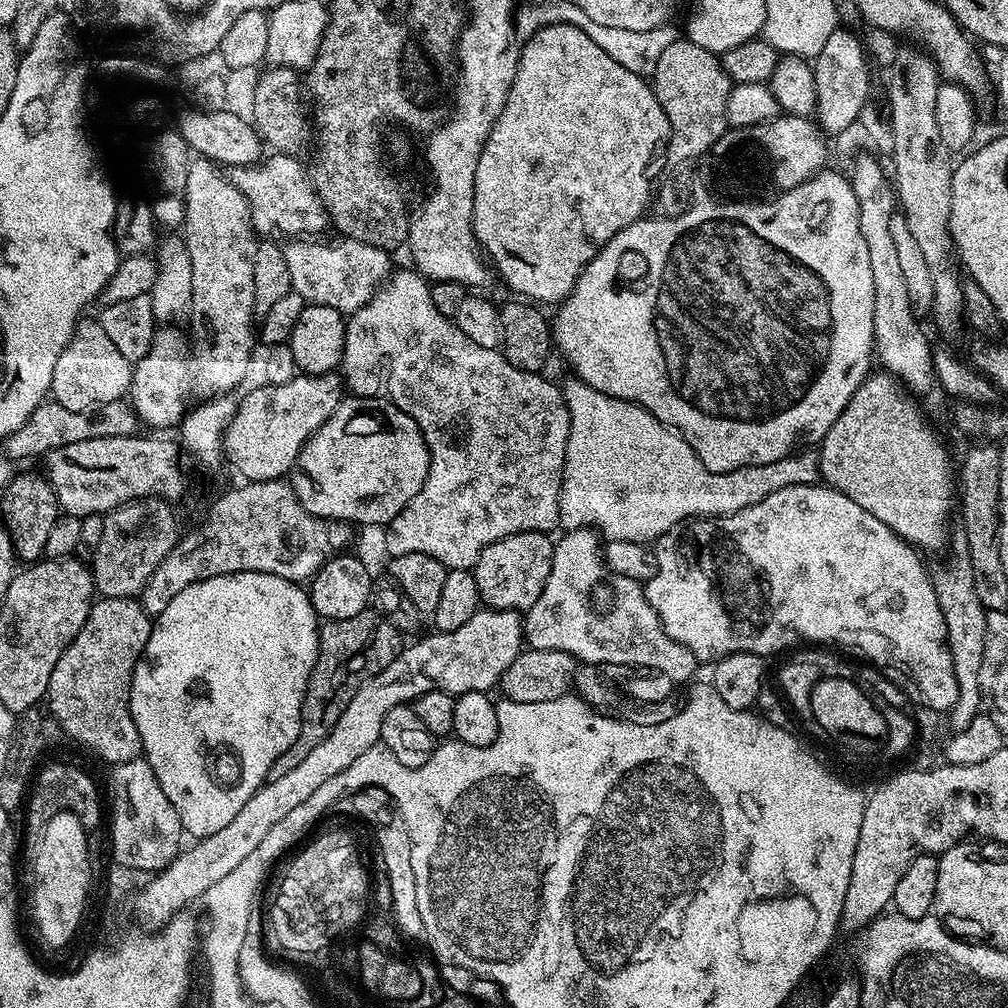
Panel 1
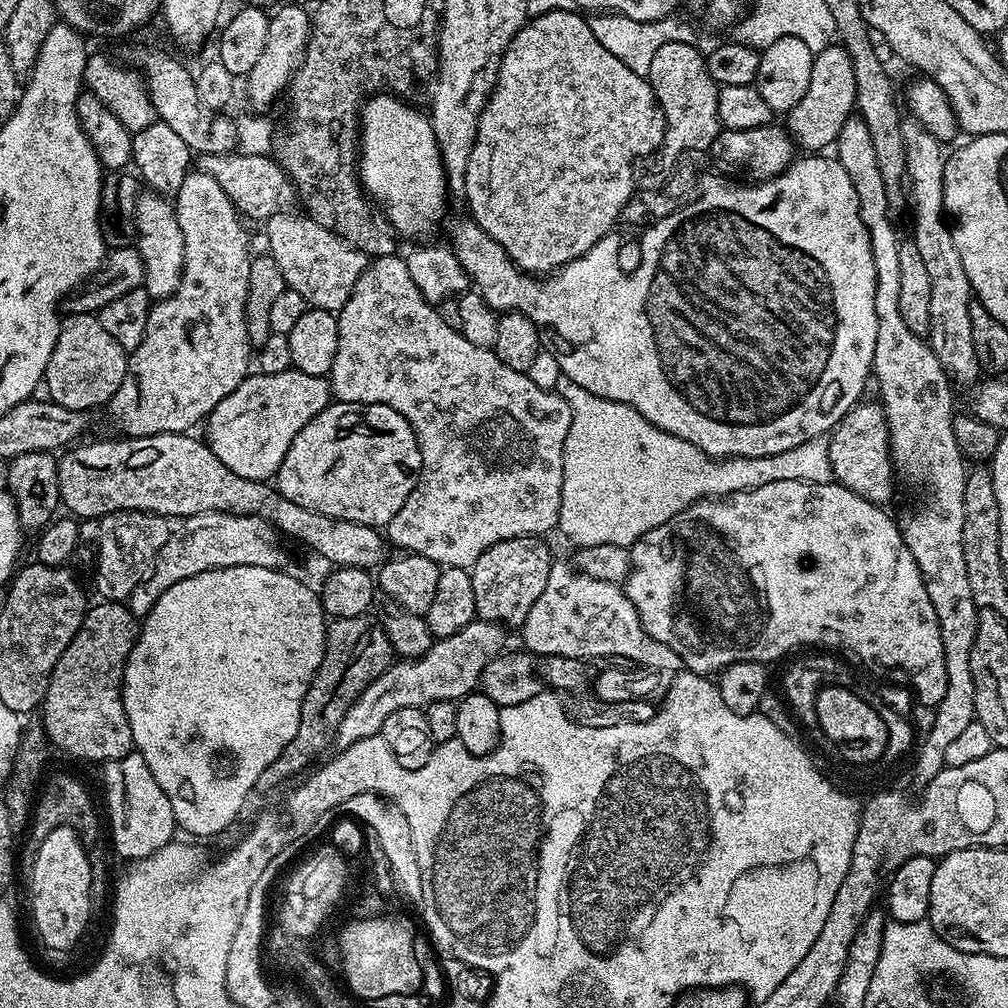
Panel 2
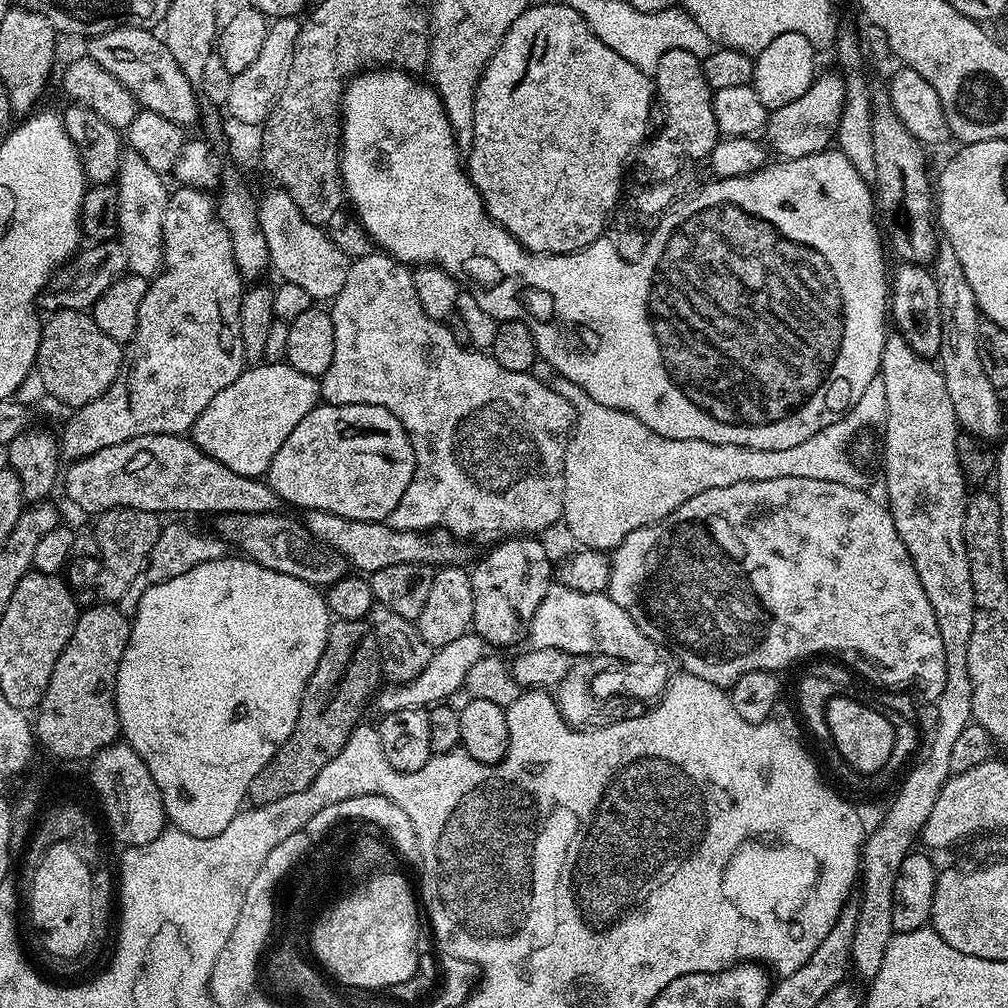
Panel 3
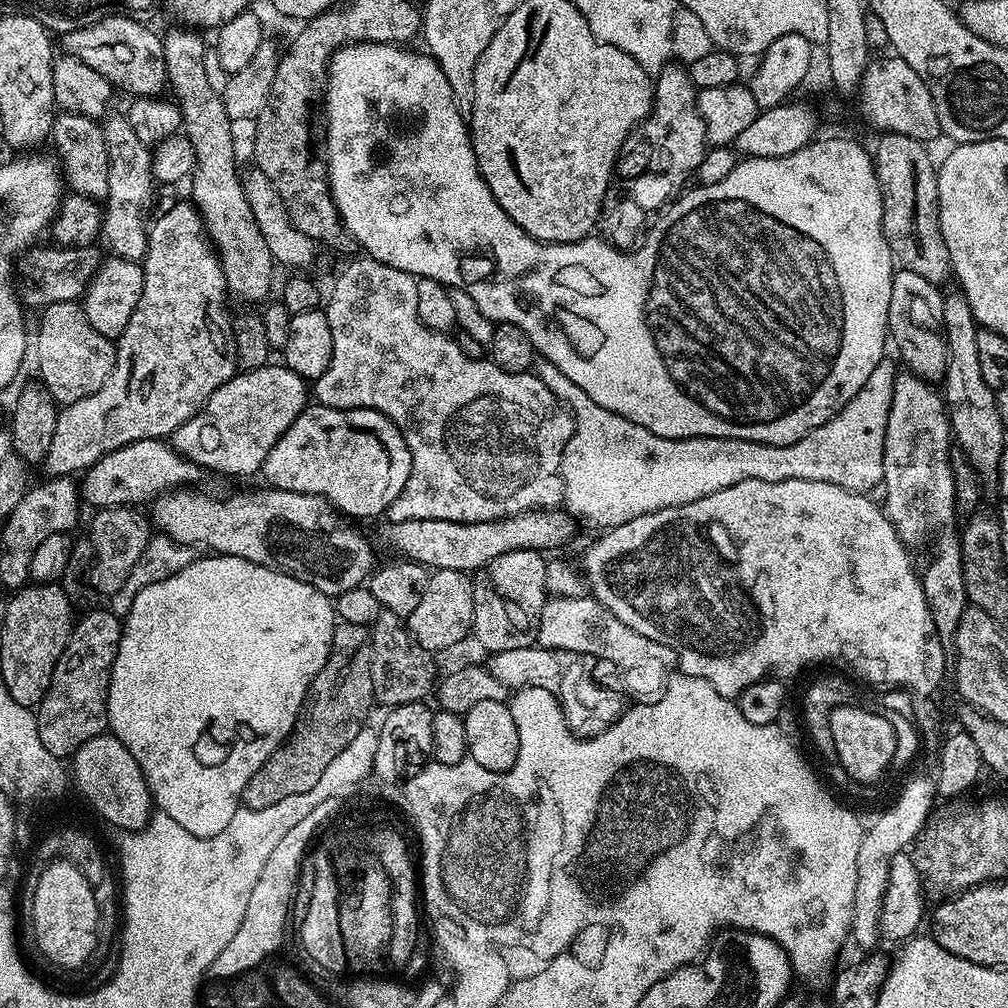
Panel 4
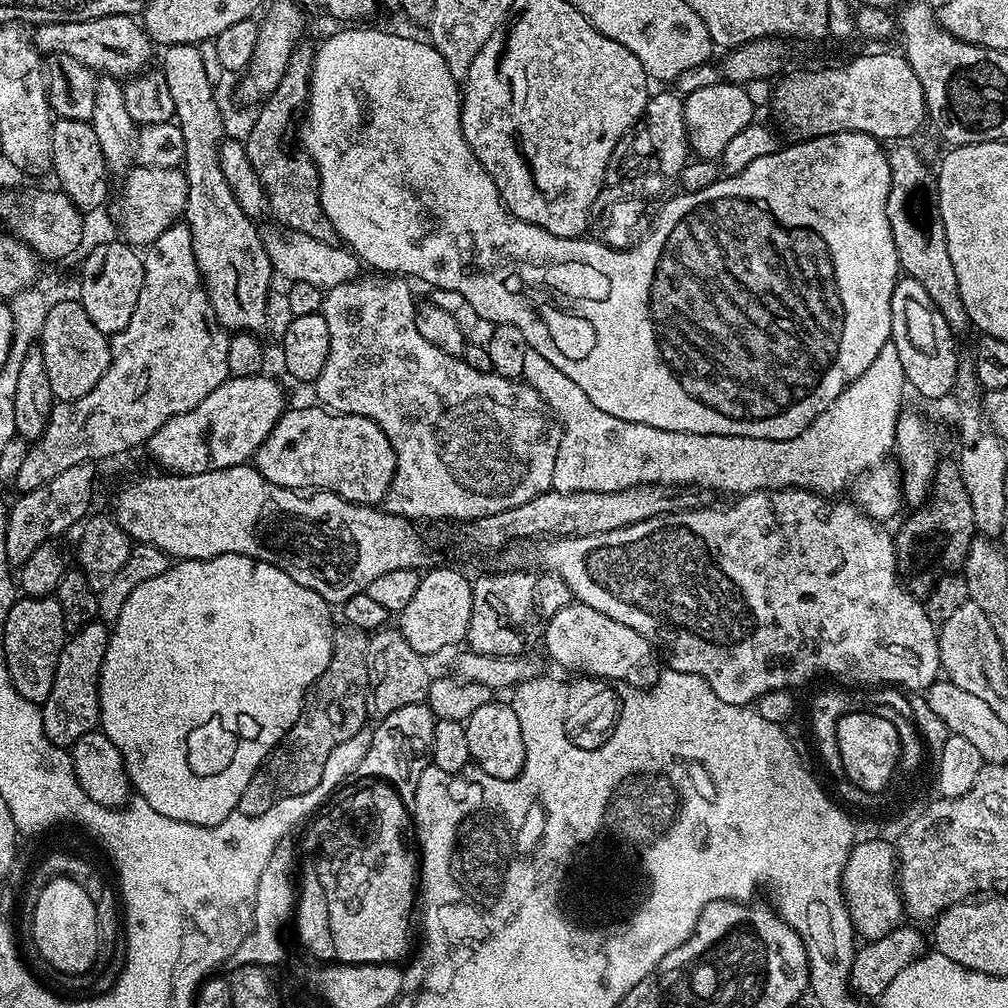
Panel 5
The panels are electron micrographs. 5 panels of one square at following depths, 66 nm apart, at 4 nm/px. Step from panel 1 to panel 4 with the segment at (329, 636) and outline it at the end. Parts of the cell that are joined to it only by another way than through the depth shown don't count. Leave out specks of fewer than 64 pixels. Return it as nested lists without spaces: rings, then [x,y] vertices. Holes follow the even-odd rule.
[[[337,623],[328,661],[308,688],[304,705],[292,727],[292,733],[280,747],[273,750],[270,758],[246,782],[242,804],[246,808],[265,808],[270,802],[282,802],[290,794],[306,794],[322,779],[322,773],[350,746],[354,734],[366,726],[368,711],[374,708],[372,679],[370,678],[371,631],[363,624]]]

